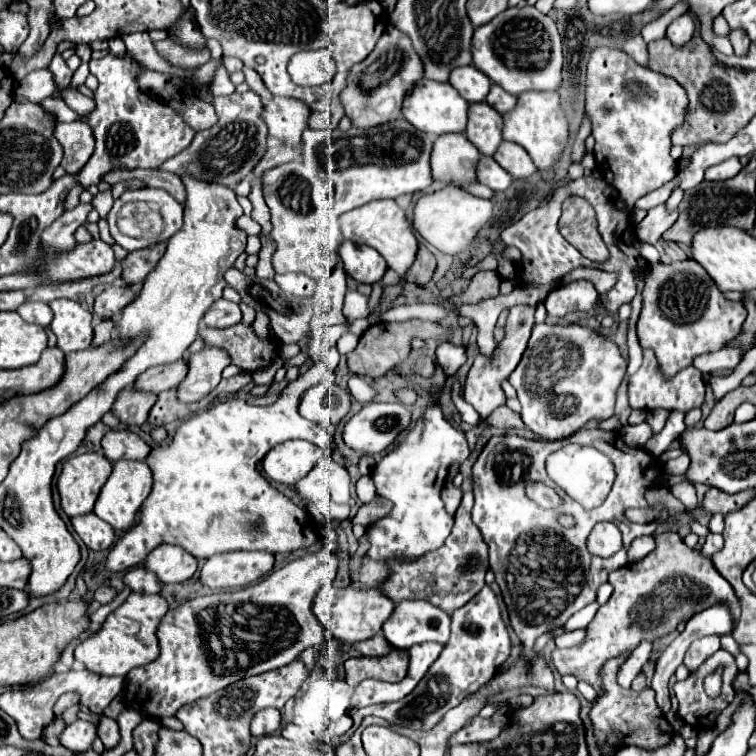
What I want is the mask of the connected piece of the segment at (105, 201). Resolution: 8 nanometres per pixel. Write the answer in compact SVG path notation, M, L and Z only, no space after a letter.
M111 190L99 192L92 200L92 205L100 215L100 217L106 219L109 211L111 210L114 199L111 194Z

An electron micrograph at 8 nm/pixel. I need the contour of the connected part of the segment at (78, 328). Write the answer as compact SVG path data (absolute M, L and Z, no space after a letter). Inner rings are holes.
M54 300L50 304L54 310L54 320L50 330L58 338L58 348L64 354L86 350L92 344L92 314L72 300Z

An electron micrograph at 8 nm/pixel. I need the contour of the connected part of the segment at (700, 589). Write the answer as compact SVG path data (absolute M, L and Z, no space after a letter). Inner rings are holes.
M676 532L656 534L654 540L656 548L646 558L610 574L614 592L610 600L602 608L598 608L594 620L588 624L584 644L570 650L556 648L552 654L552 662L562 676L572 674L574 678L588 682L598 692L598 696L604 690L600 670L610 658L634 650L642 640L656 642L668 636L680 622L692 618L700 610L716 606L718 602L726 604L736 620L740 616L740 604L732 586L720 576L718 570L714 570L714 564L706 556L702 556L698 550L688 548ZM666 582L670 584L668 602L650 602L654 590L664 586Z

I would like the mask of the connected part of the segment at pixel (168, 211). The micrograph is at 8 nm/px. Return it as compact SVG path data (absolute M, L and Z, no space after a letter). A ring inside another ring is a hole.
M140 188L140 190L126 190L116 202L128 202L128 200L142 200L142 202L150 202L158 206L158 212L164 220L164 230L156 240L166 242L172 234L176 234L180 230L182 224L182 216L184 216L184 208L172 200L168 196L168 192L158 190L158 188Z

